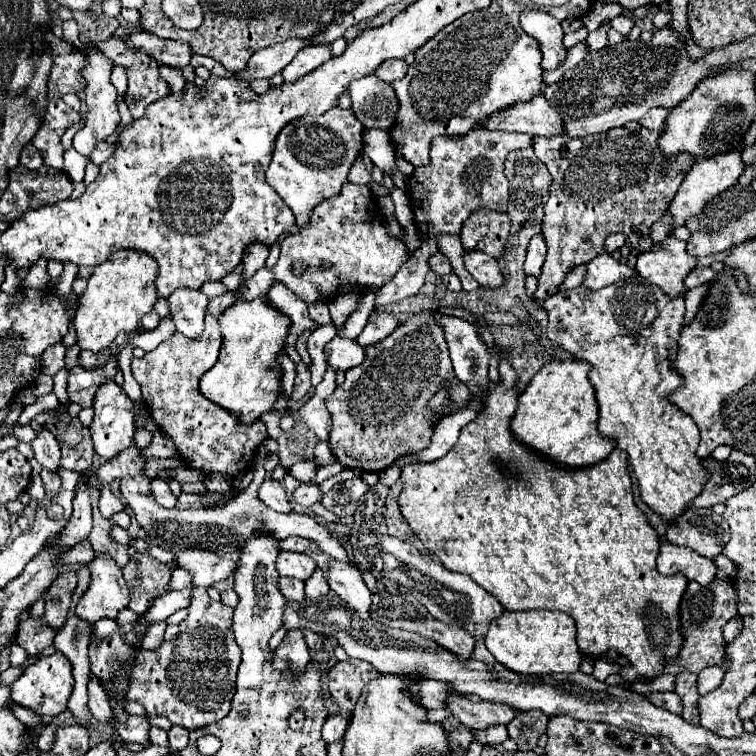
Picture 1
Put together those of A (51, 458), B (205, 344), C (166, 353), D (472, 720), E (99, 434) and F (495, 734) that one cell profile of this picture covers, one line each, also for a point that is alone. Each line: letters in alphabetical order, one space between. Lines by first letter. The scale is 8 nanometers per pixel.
A
B C
D
E
F

